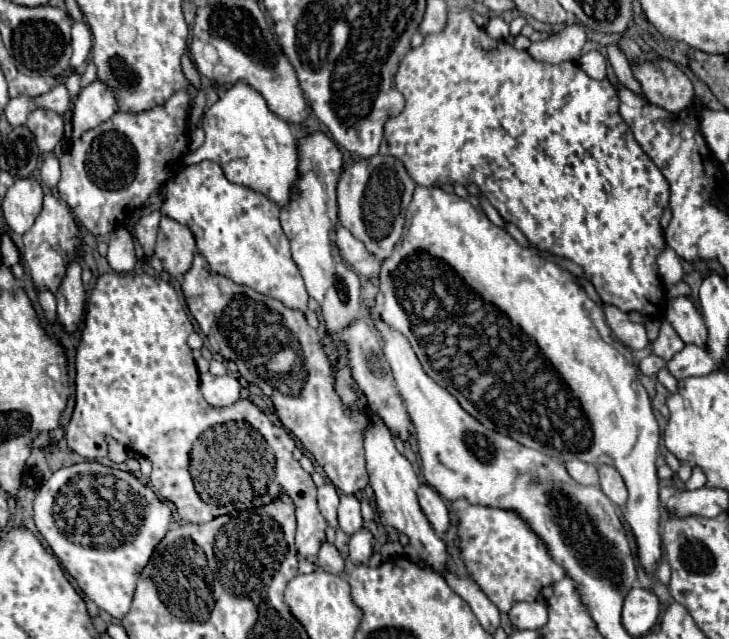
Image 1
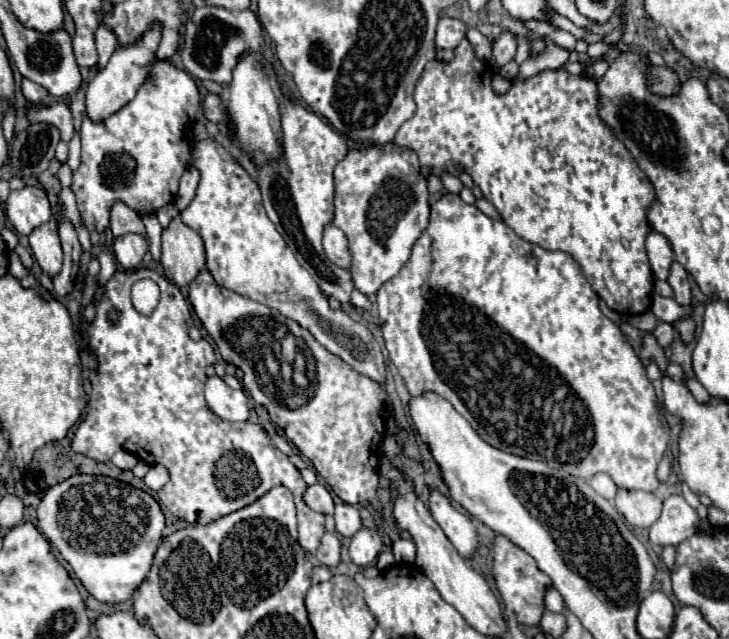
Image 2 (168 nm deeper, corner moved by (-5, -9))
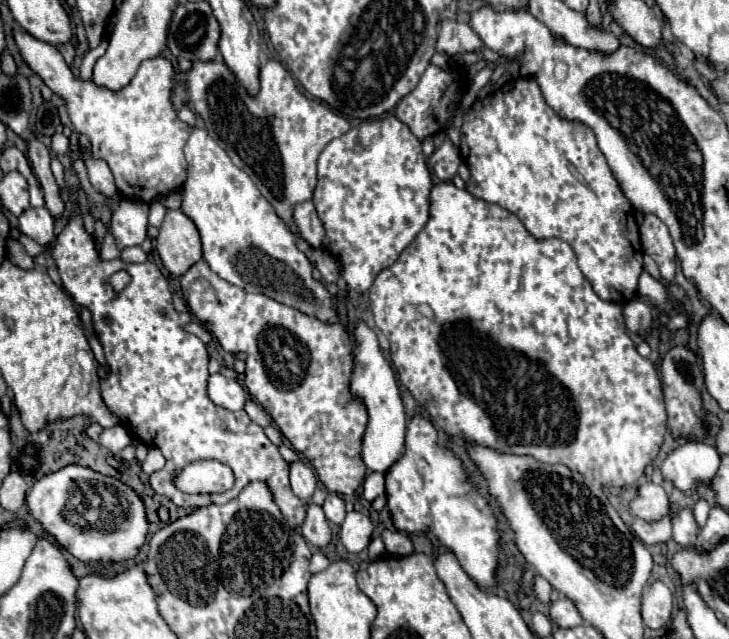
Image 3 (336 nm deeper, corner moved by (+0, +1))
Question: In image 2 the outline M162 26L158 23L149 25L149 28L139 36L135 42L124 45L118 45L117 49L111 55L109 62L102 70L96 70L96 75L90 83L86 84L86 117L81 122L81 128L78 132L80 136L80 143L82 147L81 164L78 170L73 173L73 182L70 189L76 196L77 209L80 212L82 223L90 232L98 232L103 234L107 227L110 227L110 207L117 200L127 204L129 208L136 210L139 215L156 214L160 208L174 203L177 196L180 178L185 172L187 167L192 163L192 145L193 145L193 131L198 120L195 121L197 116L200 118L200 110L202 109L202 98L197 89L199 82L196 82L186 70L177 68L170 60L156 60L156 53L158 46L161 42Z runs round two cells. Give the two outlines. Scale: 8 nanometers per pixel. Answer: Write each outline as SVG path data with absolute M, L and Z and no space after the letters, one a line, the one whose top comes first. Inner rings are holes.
M153 23L149 25L149 28L135 42L118 45L106 66L102 70L95 71L95 78L86 84L86 113L94 122L101 122L102 119L117 112L135 98L137 90L145 83L145 79L149 77L149 73L155 65L161 37L161 24Z
M156 60L155 65L149 73L149 77L145 79L145 83L141 85L139 90L135 95L135 98L117 110L117 112L110 114L101 122L94 122L88 115L83 118L81 122L81 128L78 132L80 136L80 143L82 147L81 153L81 164L78 170L73 173L73 182L70 189L76 196L77 209L80 212L82 223L86 226L87 230L90 232L98 232L103 234L107 227L110 227L110 207L117 200L127 204L129 208L136 210L139 215L156 214L160 208L167 206L168 204L174 203L177 196L180 178L185 172L187 167L190 167L192 163L192 145L193 145L193 131L195 125L198 124L198 120L195 121L197 116L200 118L200 110L202 109L202 98L199 95L199 90L197 89L199 82L196 82L186 70L177 68L174 66L170 60Z

